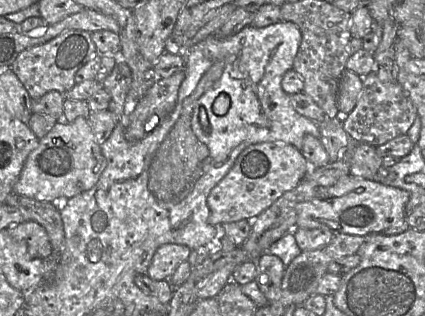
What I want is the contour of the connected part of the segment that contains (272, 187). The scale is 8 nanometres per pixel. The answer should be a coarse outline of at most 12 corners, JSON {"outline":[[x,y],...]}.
{"outline":[[291,144],[247,147],[207,198],[209,223],[254,220],[310,168]]}

